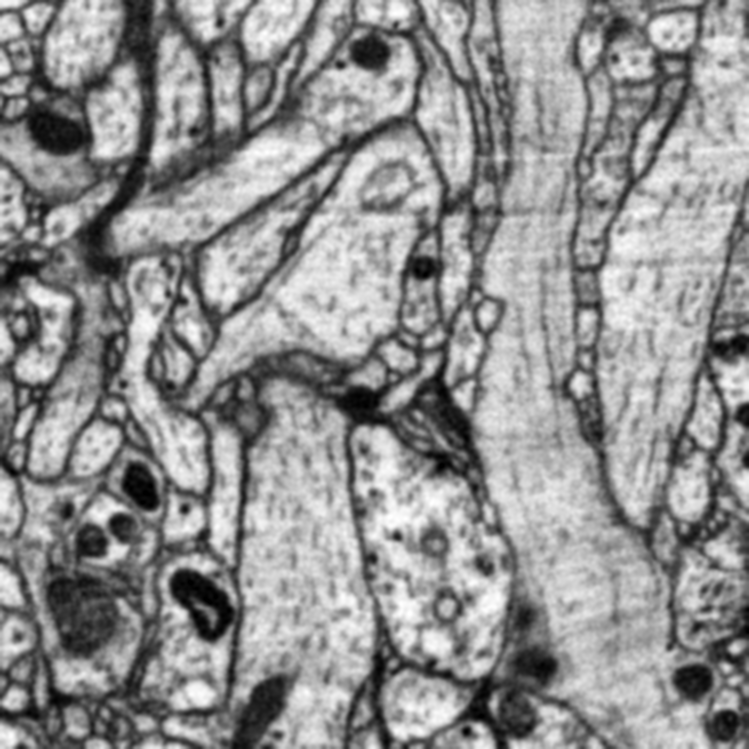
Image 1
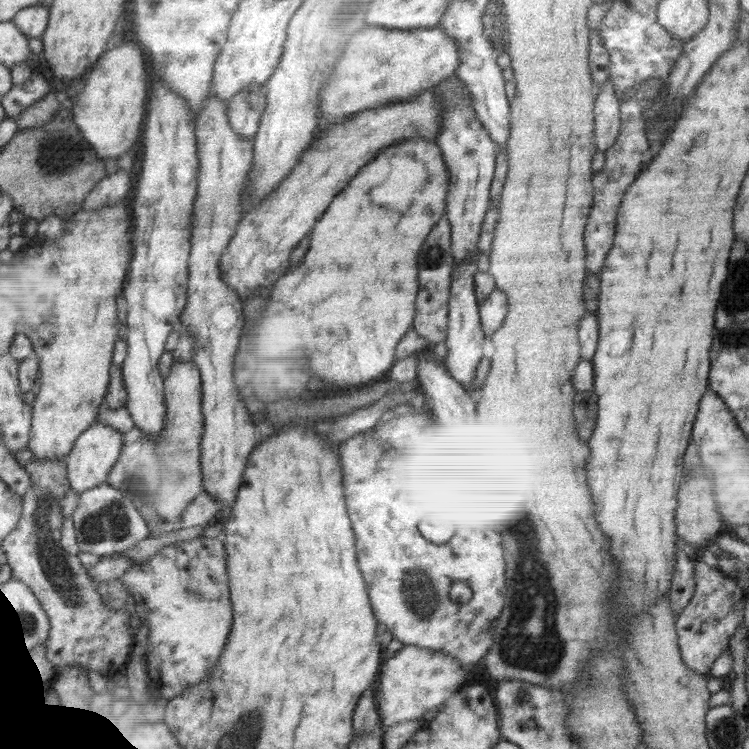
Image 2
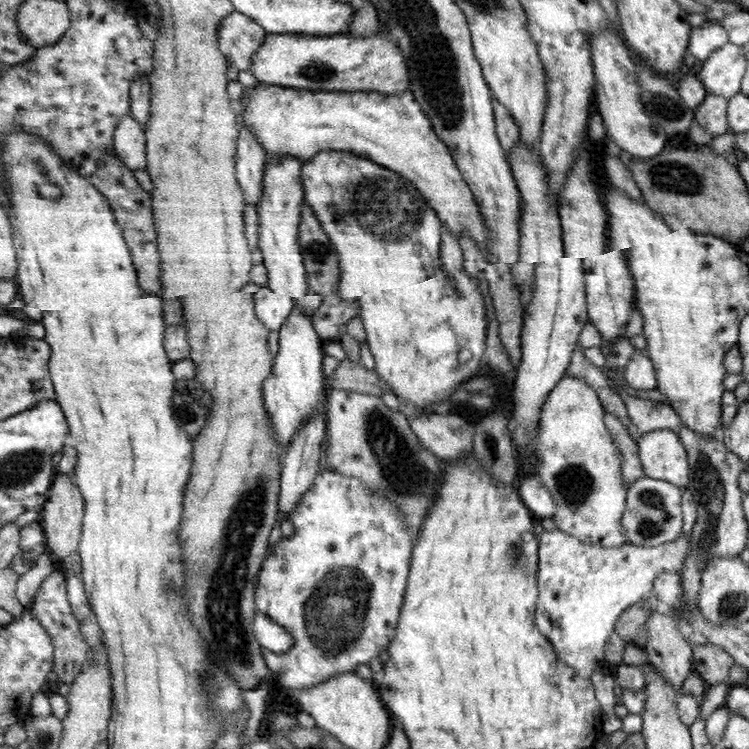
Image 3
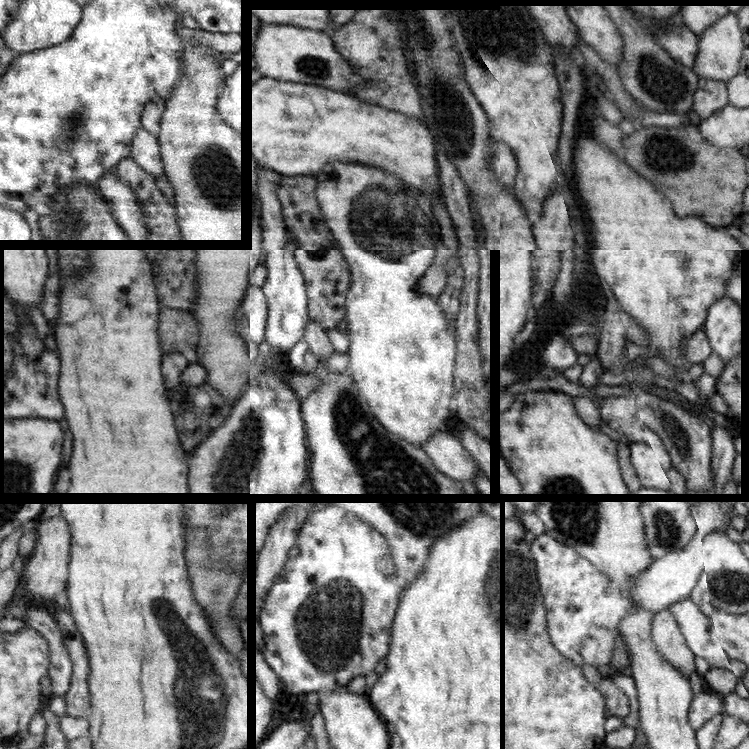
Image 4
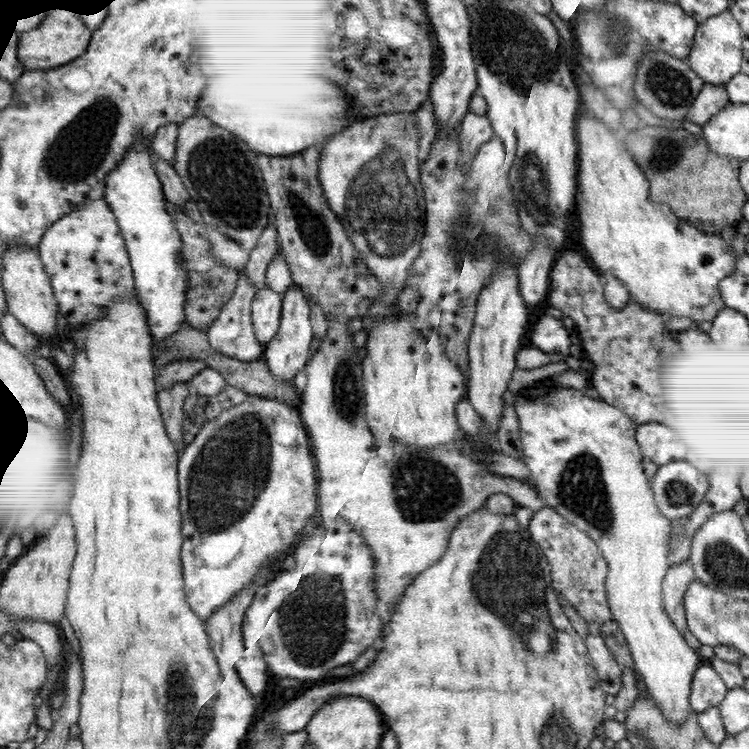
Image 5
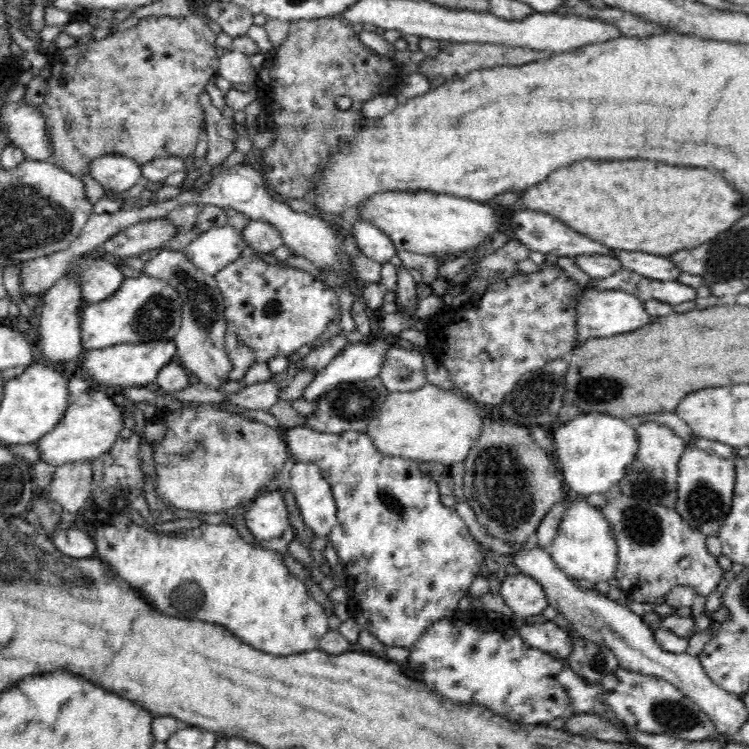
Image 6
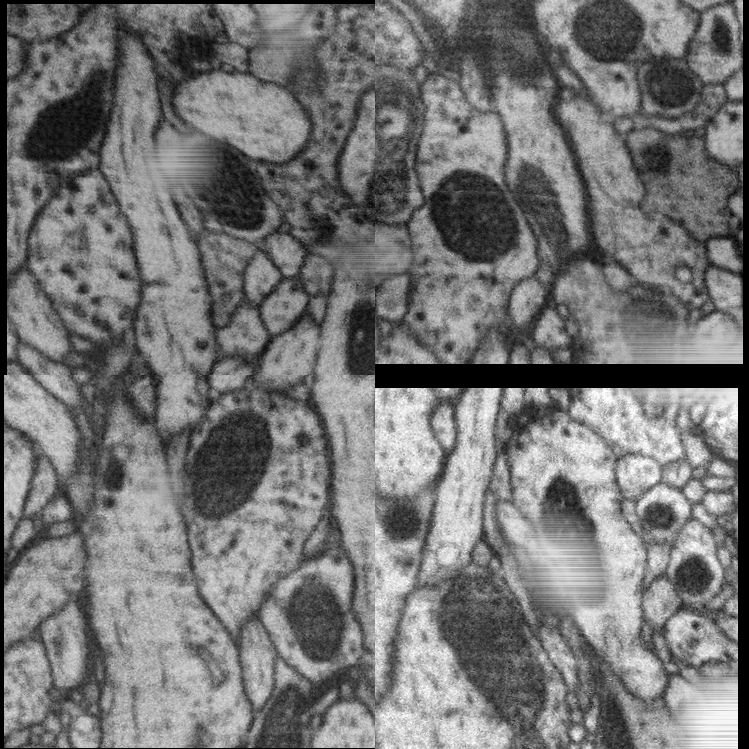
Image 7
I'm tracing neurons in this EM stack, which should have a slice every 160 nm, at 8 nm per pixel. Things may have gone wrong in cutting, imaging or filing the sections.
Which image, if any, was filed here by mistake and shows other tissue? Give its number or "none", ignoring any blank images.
6

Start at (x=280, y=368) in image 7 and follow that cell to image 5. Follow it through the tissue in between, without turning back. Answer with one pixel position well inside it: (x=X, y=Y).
(x=291, y=352)

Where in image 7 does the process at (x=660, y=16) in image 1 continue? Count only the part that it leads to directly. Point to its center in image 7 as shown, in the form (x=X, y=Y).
(x=36, y=12)

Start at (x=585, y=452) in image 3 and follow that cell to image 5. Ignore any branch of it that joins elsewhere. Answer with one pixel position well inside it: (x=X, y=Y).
(x=583, y=457)

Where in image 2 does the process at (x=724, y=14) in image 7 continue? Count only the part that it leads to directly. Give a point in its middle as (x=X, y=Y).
(x=8, y=46)

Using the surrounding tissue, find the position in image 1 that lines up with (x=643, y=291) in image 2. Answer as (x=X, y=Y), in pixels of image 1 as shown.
(x=638, y=300)

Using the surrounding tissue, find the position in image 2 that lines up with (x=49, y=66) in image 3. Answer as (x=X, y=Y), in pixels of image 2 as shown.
(x=680, y=61)

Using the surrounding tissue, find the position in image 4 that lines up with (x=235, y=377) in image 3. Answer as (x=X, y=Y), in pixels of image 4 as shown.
(x=226, y=389)

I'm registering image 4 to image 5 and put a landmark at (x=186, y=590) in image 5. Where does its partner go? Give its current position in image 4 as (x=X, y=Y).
(x=196, y=586)

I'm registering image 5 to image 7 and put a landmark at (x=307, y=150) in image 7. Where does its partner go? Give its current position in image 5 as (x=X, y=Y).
(x=305, y=134)

